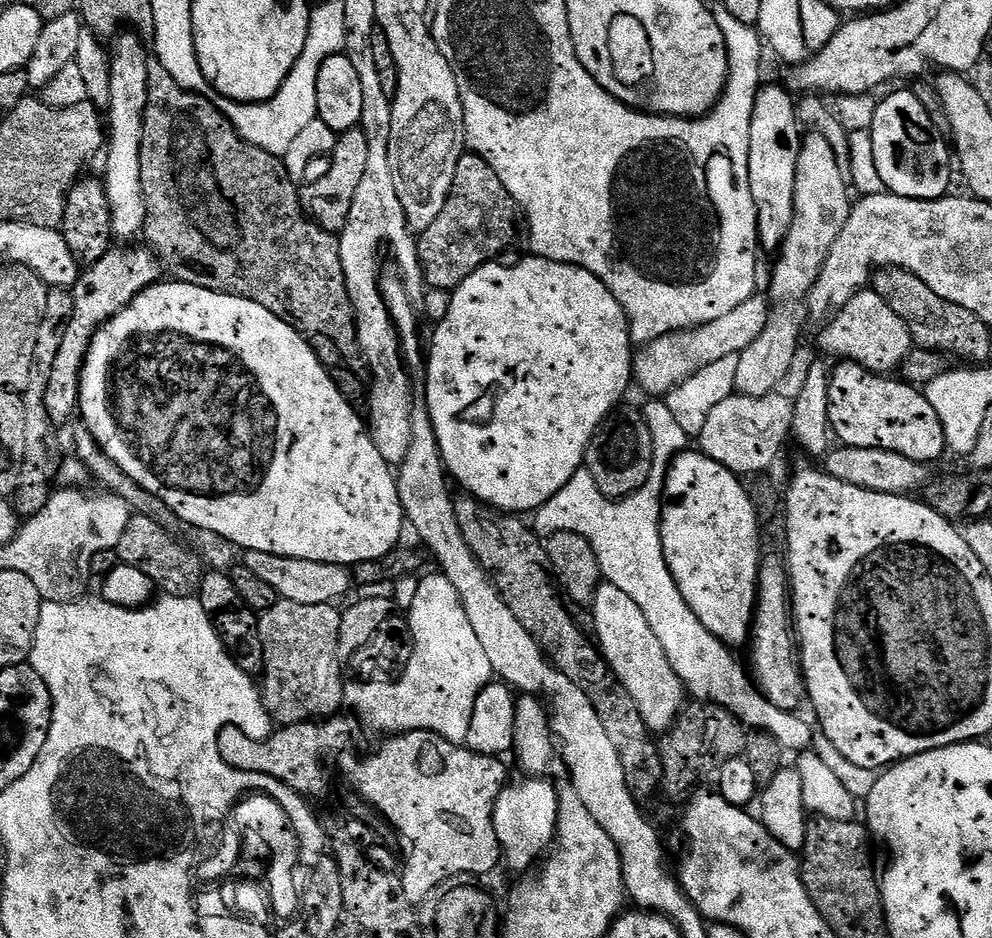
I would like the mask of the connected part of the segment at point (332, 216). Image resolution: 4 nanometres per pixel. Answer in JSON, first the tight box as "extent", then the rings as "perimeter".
{"extent":[300,126,370,234],"perimeter":[[[357,126],[348,132],[341,132],[336,141],[336,149],[330,157],[332,165],[317,180],[309,179],[300,188],[300,207],[327,232],[339,234],[344,231],[346,222],[350,218],[350,206],[354,206],[354,194],[366,174],[369,155],[370,142],[366,142],[363,127]]]}

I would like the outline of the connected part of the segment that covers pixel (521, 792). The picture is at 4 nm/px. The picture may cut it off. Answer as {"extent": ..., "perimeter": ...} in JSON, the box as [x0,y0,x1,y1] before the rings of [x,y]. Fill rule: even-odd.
{"extent":[492,778,560,872],"perimeter":[[[524,778],[521,784],[509,783],[500,793],[496,803],[492,815],[496,837],[502,849],[503,859],[506,864],[508,860],[509,866],[516,872],[524,872],[536,859],[539,861],[556,835],[560,797],[557,785],[552,785],[550,781],[548,778]]]}

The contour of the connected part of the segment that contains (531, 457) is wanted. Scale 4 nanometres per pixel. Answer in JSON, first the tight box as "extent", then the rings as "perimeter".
{"extent":[426,254,634,514],"perimeter":[[[535,254],[529,260],[520,260],[507,268],[501,262],[483,264],[466,282],[462,282],[451,293],[452,301],[446,318],[436,325],[436,333],[432,336],[432,349],[426,352],[426,385],[428,384],[428,409],[432,419],[434,434],[438,434],[438,446],[444,459],[444,467],[451,479],[461,484],[467,495],[473,496],[481,504],[489,508],[509,514],[535,513],[541,508],[579,468],[585,467],[584,456],[588,452],[588,444],[600,429],[600,425],[621,403],[620,400],[634,384],[634,345],[632,333],[628,331],[628,319],[614,294],[606,290],[606,286],[590,270],[579,268],[573,264],[563,264],[547,260]]]}

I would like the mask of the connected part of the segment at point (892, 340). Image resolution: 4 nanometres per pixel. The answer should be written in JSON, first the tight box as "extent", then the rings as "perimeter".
{"extent":[819,290,914,374],"perimeter":[[[871,290],[859,292],[842,310],[837,312],[831,320],[819,329],[820,348],[832,356],[840,356],[841,361],[863,364],[871,372],[892,374],[903,365],[914,345],[908,324],[878,298],[878,294]]]}

